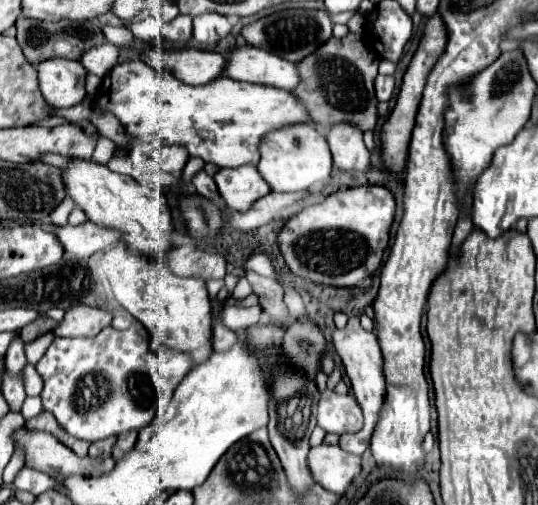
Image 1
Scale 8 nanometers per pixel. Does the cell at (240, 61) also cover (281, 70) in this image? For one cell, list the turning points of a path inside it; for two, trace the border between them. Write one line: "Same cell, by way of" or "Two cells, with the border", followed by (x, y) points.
Same cell, by way of (261, 61)

